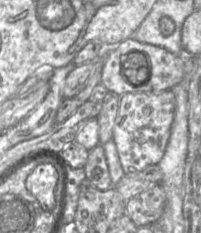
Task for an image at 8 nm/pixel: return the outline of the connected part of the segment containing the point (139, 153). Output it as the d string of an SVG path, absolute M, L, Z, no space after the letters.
M173 90L160 93L127 93L120 96L112 140L116 144L125 174L141 171L160 162L170 137L175 109L176 97Z

